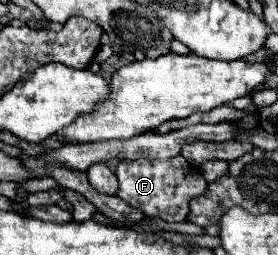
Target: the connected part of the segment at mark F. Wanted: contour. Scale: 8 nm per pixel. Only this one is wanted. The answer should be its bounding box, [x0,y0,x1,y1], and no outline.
[116,156,208,222]

